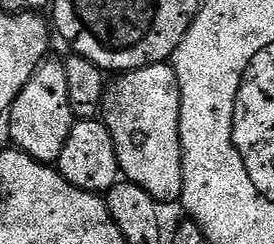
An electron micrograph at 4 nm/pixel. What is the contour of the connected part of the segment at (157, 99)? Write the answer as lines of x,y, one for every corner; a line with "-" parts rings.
157,62
139,70
127,70
119,73
118,78
106,87
106,95
102,101
101,121
105,122
112,136
112,144
116,148
116,160
121,177
125,181
136,184
148,192
159,204
177,203
184,188
184,168
182,167
182,141
180,140
180,80
176,76
173,65

